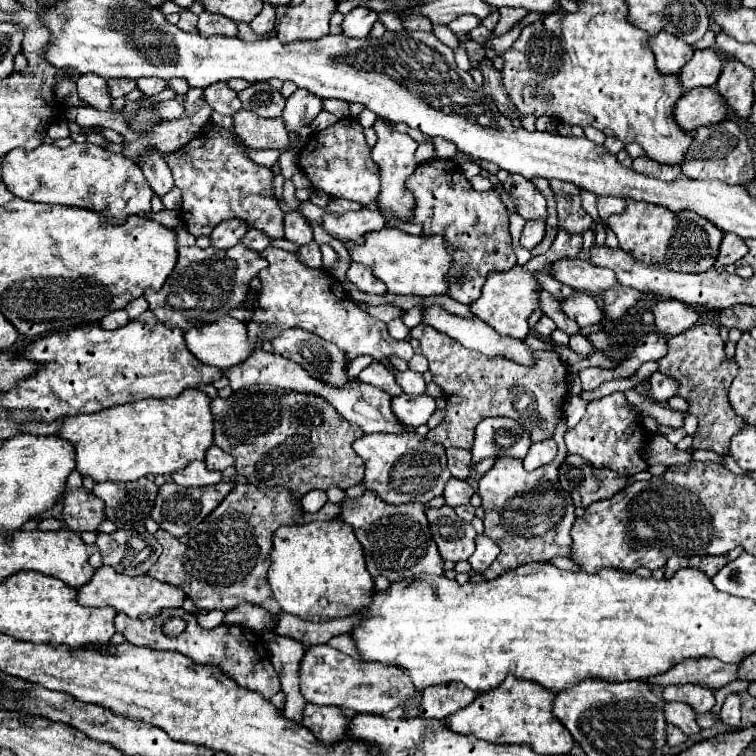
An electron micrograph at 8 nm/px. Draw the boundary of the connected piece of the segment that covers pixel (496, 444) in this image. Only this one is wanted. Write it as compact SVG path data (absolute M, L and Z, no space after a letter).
M510 417L484 419L476 427L476 439L474 439L474 447L472 447L472 455L474 457L472 457L470 471L474 473L474 465L478 465L486 457L516 457L516 459L524 459L528 451L520 451L520 447L530 447L530 437L528 437L528 431L520 429L520 425L514 419L510 419Z

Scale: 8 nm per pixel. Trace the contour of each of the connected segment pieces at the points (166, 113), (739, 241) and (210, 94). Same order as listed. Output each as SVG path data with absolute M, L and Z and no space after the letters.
M170 99L170 101L160 103L160 105L158 105L158 111L160 111L160 115L162 115L164 119L168 119L168 121L180 119L180 117L186 113L186 111L182 109L182 105L180 105L176 99Z
M726 233L722 243L720 243L720 253L718 253L718 265L726 267L730 263L736 263L738 259L742 259L748 253L748 247L744 243L742 237L736 237L734 233Z
M226 83L210 85L206 89L206 103L210 103L214 107L214 111L228 115L228 117L232 117L242 107L236 91L232 91Z

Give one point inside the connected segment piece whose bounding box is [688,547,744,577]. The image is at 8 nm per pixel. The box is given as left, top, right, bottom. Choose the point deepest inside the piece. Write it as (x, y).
(710, 565)

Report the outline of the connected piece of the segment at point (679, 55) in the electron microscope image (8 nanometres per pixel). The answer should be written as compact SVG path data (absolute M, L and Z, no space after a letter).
M664 29L650 37L648 43L656 55L656 67L660 73L678 73L694 55L694 49L688 43L672 37L670 33L664 33Z

